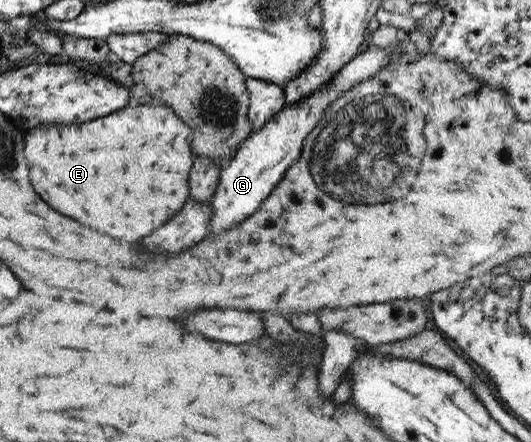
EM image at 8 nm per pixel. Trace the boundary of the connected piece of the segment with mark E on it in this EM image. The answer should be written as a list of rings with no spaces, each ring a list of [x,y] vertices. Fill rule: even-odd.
[[[153,105],[125,106],[79,126],[33,128],[33,132],[27,132],[25,136],[25,144],[33,150],[33,158],[25,158],[29,164],[29,180],[39,198],[55,212],[77,220],[83,226],[95,228],[95,232],[101,230],[101,234],[113,240],[129,244],[165,224],[185,204],[187,174],[191,168],[189,134],[191,130],[173,114],[171,108]],[[101,202],[145,202],[145,214],[141,214],[141,210],[121,210],[121,214],[105,212]]]

